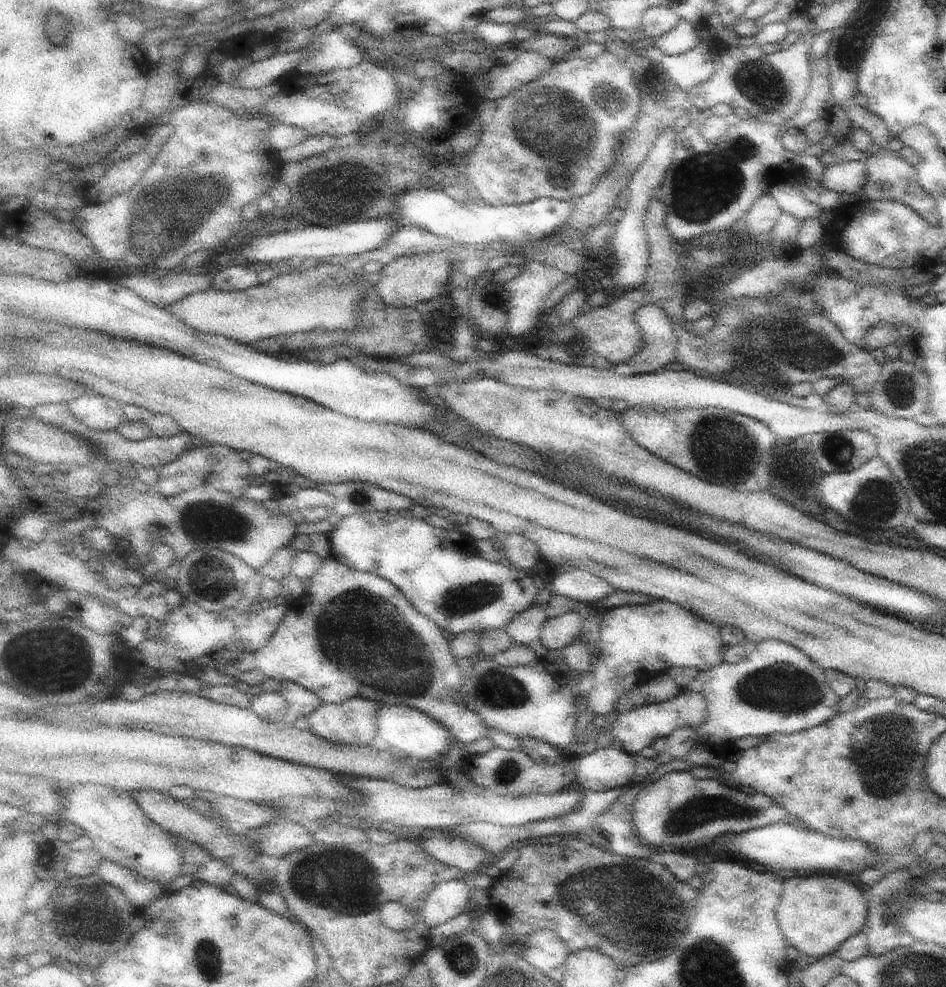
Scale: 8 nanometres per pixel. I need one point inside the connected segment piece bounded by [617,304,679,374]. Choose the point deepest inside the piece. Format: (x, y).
(660, 348)

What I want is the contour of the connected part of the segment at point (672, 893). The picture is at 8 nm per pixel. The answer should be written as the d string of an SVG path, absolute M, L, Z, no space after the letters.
M577 836L558 838L552 842L548 840L546 844L526 842L519 849L520 858L510 869L500 872L500 876L494 876L496 886L492 886L489 894L490 910L500 916L516 936L550 929L567 942L571 953L580 949L596 949L612 957L618 968L627 969L632 965L664 958L693 924L699 891L688 882L676 878L658 857L619 855L612 849L600 850Z

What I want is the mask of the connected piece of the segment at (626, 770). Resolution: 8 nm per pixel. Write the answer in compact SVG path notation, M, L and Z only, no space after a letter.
M612 746L572 759L576 780L584 793L630 785L636 778L635 756Z

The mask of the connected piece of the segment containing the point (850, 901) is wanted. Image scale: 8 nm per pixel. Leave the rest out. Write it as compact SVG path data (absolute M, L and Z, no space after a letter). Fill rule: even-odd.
M811 873L784 878L783 885L776 918L788 945L794 946L802 955L821 959L829 954L837 953L846 940L864 930L868 918L865 896L846 878L832 873Z

